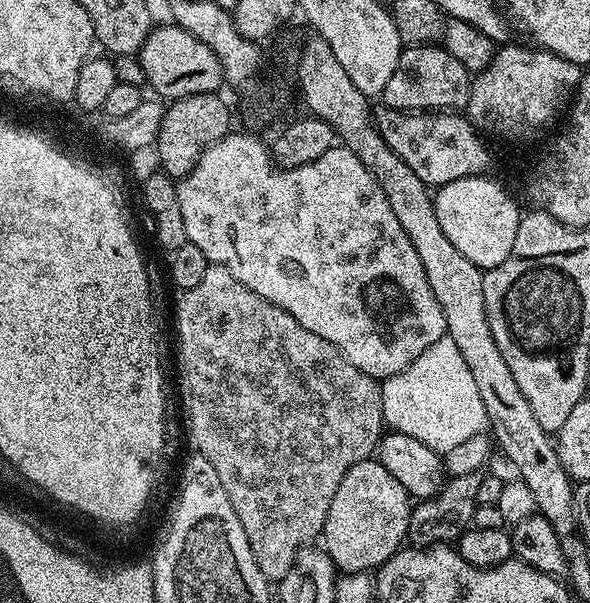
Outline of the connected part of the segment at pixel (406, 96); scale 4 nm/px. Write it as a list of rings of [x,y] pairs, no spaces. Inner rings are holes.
[[[441,44],[406,45],[399,55],[396,71],[384,87],[380,101],[385,108],[401,109],[403,113],[429,113],[431,111],[465,110],[470,98],[472,75],[464,63],[448,55]]]

